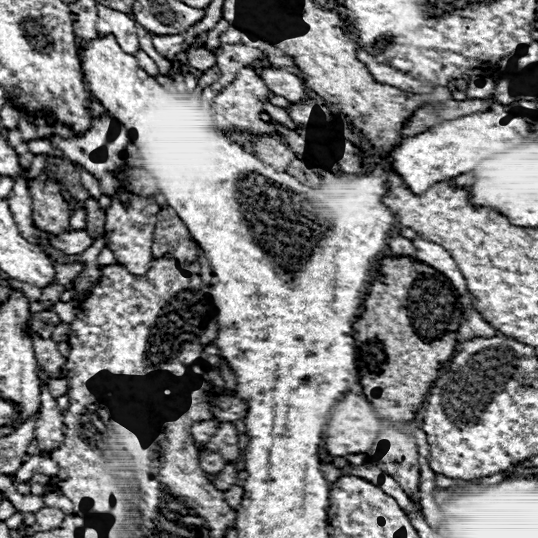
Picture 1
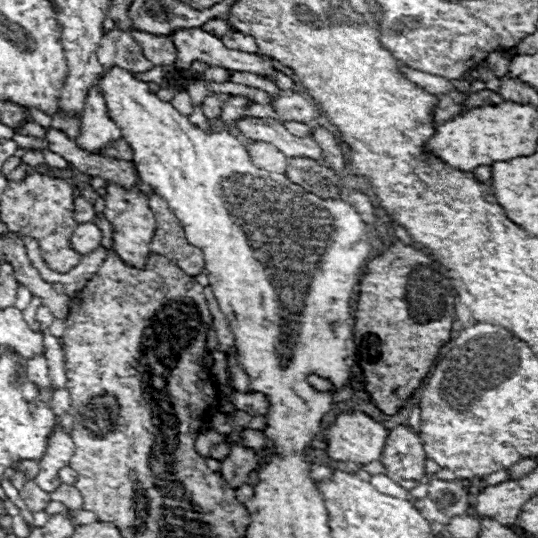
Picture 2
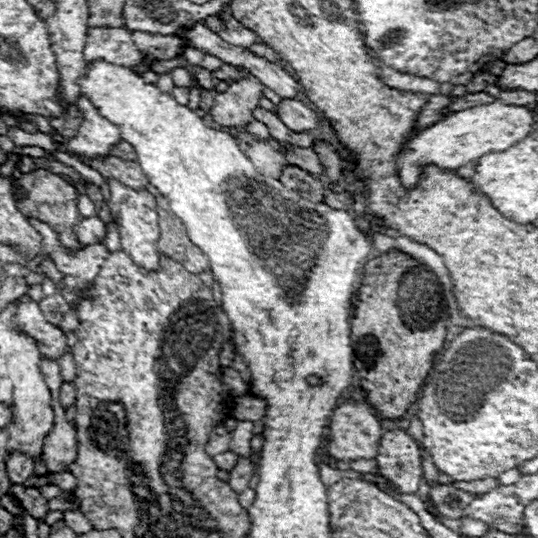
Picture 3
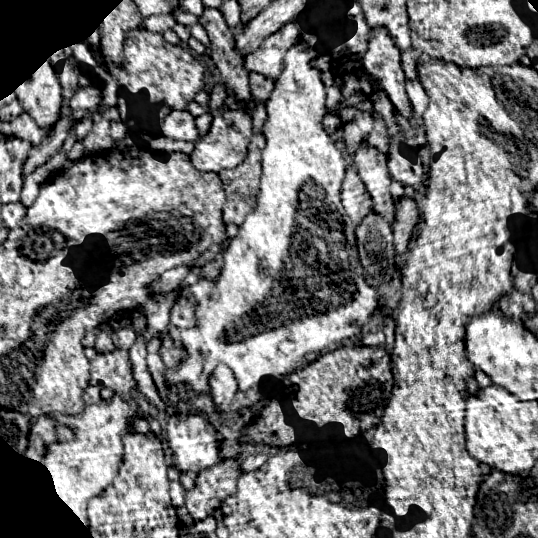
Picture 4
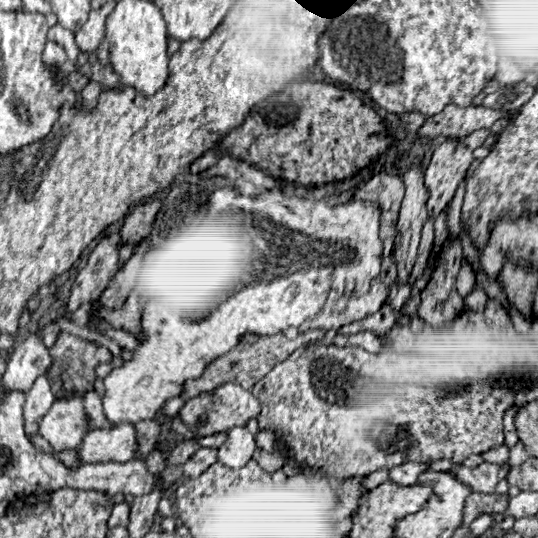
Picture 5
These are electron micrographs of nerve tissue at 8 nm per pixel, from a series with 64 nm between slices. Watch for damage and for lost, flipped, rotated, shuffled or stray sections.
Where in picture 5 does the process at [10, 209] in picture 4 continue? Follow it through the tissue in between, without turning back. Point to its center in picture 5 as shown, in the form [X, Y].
[406, 473]

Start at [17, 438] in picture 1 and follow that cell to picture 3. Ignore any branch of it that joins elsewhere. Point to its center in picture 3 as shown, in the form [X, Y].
[19, 467]

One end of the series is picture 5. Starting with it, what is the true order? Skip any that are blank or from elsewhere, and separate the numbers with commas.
5, 4, 2, 3, 1

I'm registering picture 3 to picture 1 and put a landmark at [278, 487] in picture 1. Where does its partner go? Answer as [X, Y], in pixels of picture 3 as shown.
[284, 491]

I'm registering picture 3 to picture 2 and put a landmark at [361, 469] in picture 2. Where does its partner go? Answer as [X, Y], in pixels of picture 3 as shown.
[360, 469]

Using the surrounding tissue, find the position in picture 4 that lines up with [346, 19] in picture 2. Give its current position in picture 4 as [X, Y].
[513, 149]

